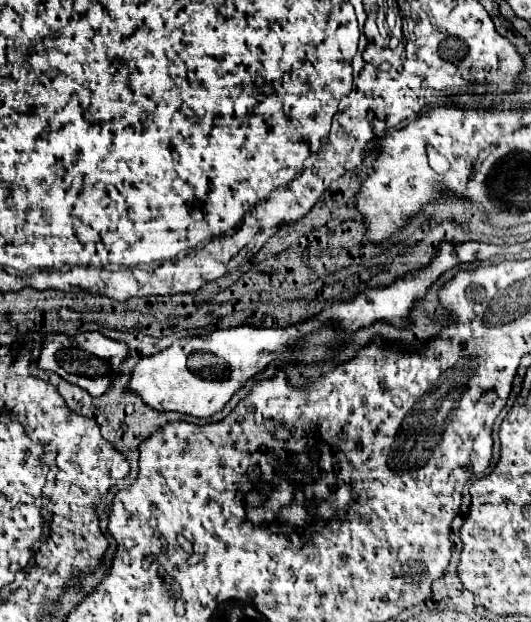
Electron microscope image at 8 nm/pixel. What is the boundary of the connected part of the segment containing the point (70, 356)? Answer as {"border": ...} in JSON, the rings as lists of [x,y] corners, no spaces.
{"border":[[[83,332],[75,338],[69,338],[65,334],[51,334],[45,336],[43,350],[39,356],[39,368],[53,370],[67,382],[87,390],[91,396],[99,396],[109,392],[113,380],[121,374],[121,364],[129,356],[129,352],[131,350],[125,342],[111,340],[101,332]]]}

